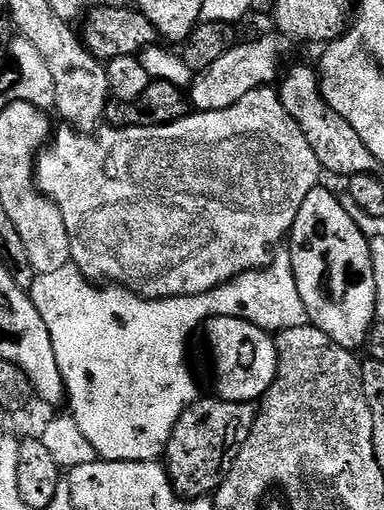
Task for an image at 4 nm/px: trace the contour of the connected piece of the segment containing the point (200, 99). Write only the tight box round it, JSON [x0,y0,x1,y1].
[190,33,290,111]

